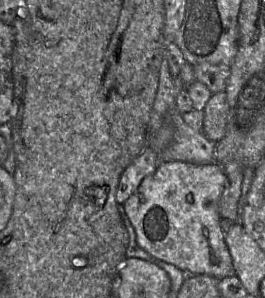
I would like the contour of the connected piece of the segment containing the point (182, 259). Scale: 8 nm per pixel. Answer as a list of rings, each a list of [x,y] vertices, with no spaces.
[[[160,161],[156,171],[145,177],[123,204],[136,232],[137,243],[152,256],[173,264],[187,275],[208,275],[218,279],[236,275],[231,254],[221,227],[220,198],[225,174],[218,162],[194,164],[183,161]]]

